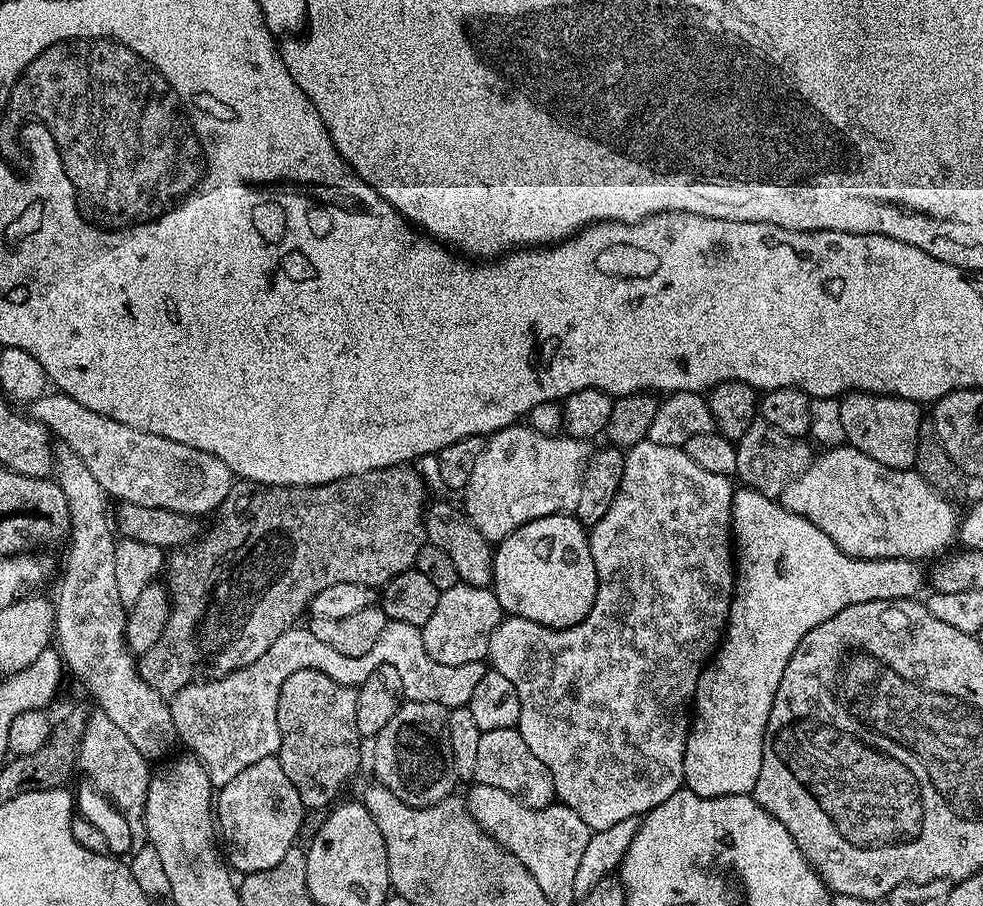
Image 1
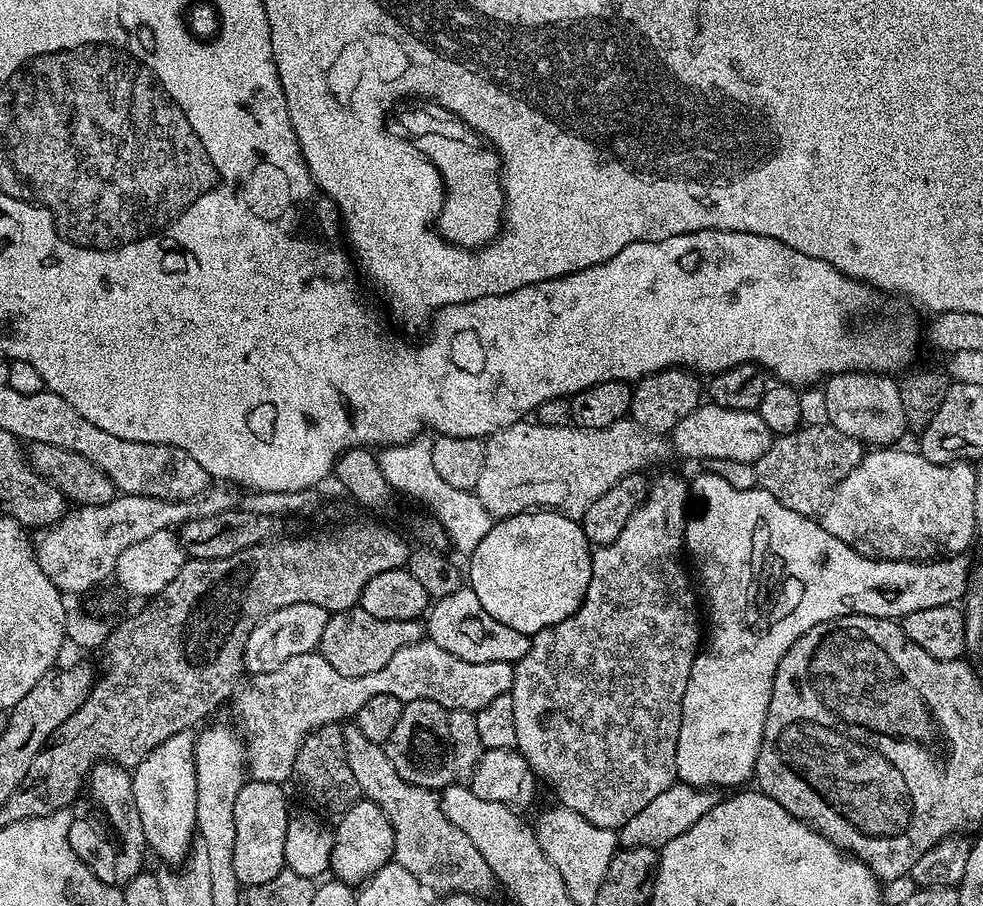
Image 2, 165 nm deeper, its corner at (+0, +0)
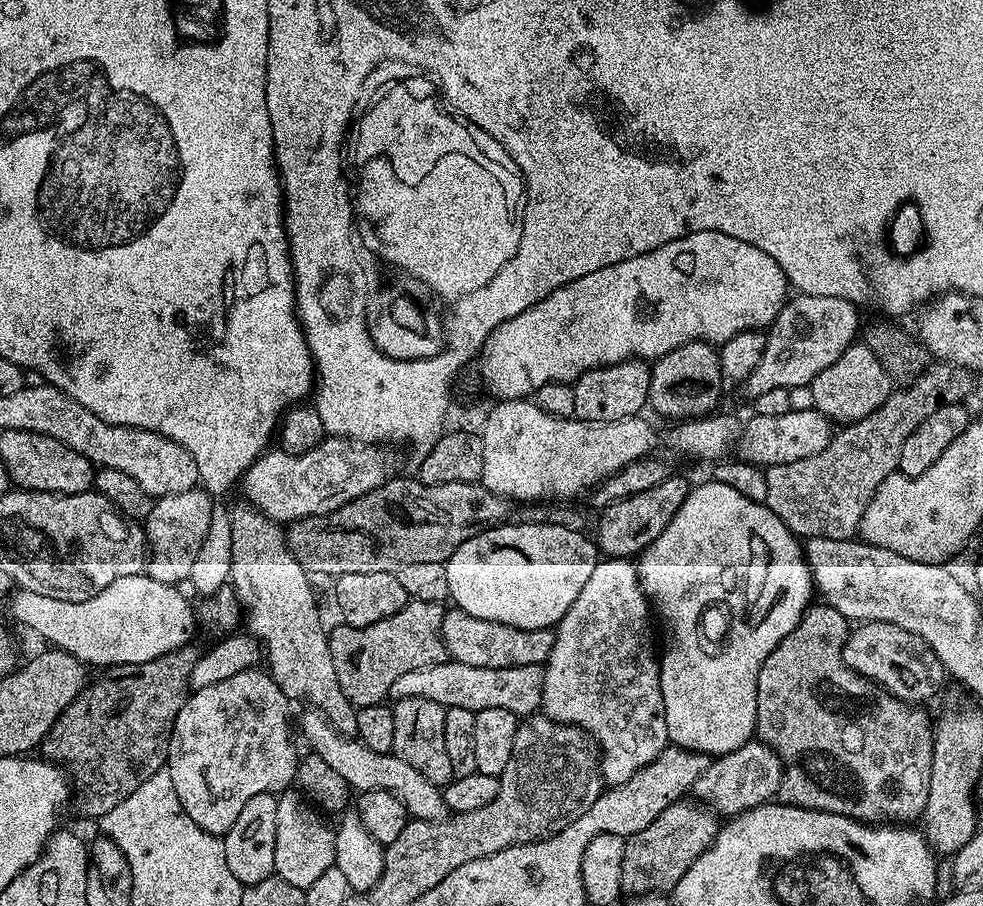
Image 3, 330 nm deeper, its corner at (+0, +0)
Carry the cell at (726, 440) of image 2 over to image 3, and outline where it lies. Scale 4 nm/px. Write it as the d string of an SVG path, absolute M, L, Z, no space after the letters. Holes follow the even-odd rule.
M815 408L778 414L774 418L753 415L751 419L749 424L747 421L740 428L738 435L739 459L747 460L749 464L771 466L810 458L826 450L834 435L834 428L828 417L817 412Z

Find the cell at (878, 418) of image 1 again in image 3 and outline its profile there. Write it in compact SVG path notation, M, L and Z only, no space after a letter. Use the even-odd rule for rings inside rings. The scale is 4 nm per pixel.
M863 342L850 345L838 362L826 366L826 370L814 378L810 387L812 407L840 426L853 424L856 420L874 414L894 391L894 383L882 368L882 363L874 358L874 350L870 350Z

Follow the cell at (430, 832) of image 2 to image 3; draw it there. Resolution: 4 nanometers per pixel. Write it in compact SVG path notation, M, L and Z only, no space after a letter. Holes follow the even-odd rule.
M247 502L233 507L231 515L233 562L230 582L236 599L247 613L247 631L266 653L272 679L282 689L297 688L308 699L307 703L320 709L339 732L355 733L357 708L346 694L342 694L342 686L338 686L334 658L330 658L328 632L320 621L320 608L308 585L309 573L292 557L285 529Z

